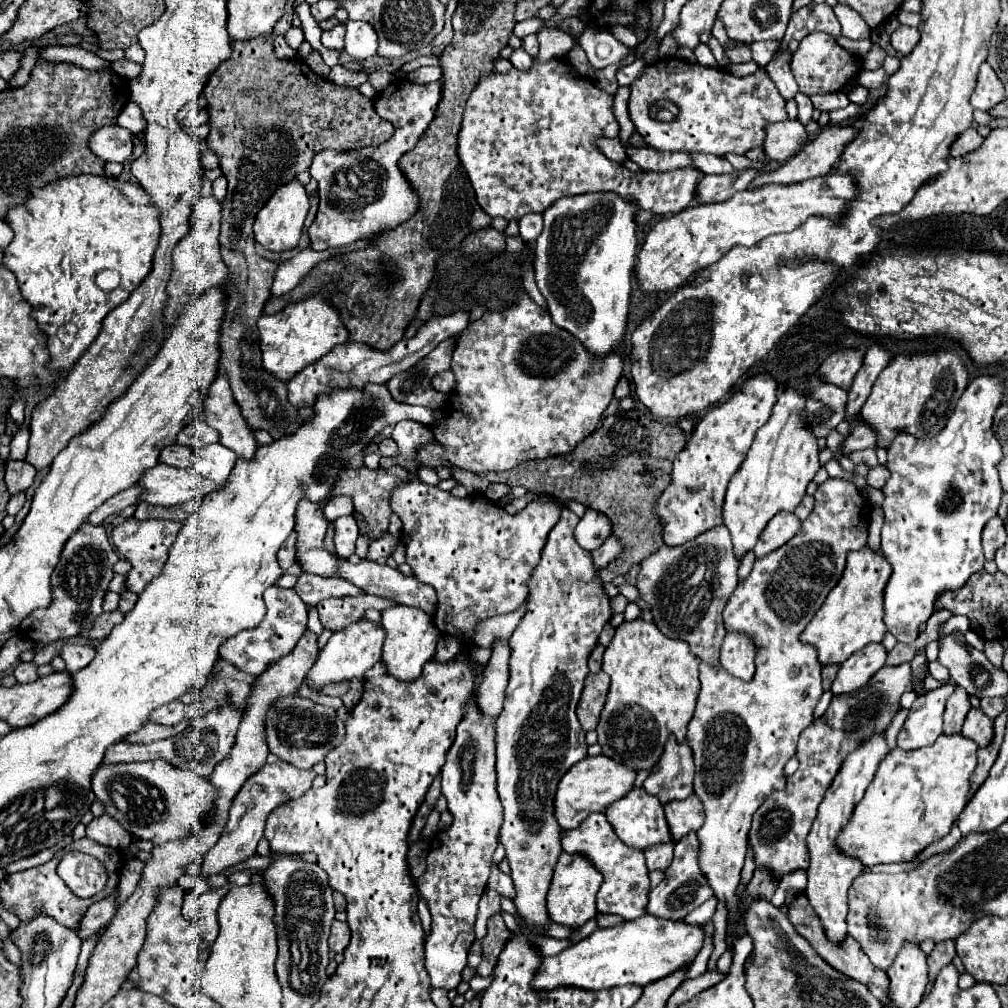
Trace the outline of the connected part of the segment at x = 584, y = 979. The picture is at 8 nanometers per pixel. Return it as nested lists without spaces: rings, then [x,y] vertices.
[[[651,915],[623,921],[621,925],[607,929],[599,927],[585,939],[563,949],[559,955],[543,957],[541,967],[531,979],[531,987],[535,991],[551,991],[557,987],[579,987],[587,991],[611,989],[619,985],[643,987],[679,967],[689,965],[697,957],[703,937],[705,933],[701,927],[691,927],[689,923],[671,923]]]

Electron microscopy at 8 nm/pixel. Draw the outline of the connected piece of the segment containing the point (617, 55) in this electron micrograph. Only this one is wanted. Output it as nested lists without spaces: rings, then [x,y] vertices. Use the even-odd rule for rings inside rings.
[[[587,27],[583,31],[581,47],[587,53],[589,65],[593,69],[605,69],[611,63],[619,63],[629,53],[629,47],[625,47],[609,31],[599,27]]]

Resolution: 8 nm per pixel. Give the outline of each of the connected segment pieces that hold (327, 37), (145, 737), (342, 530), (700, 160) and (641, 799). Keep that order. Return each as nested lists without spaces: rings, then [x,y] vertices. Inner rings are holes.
[[[335,25],[333,29],[323,31],[321,43],[323,43],[327,49],[337,49],[337,51],[341,51],[341,49],[343,49],[343,35],[345,35],[345,25]]]
[[[183,719],[181,723],[171,725],[171,727],[157,725],[157,723],[147,723],[135,735],[129,735],[125,741],[131,741],[131,743],[151,743],[151,741],[159,741],[159,739],[169,739],[169,737],[181,733],[183,729],[187,729],[189,725],[191,725],[191,719]]]
[[[353,515],[339,517],[335,521],[335,551],[339,557],[347,559],[355,553],[355,541],[359,537],[359,527]]]
[[[689,153],[693,165],[703,173],[731,173],[733,165],[725,157],[707,155],[707,153]]]
[[[633,787],[621,799],[611,803],[605,809],[605,817],[611,823],[615,835],[625,845],[631,845],[631,847],[637,847],[637,849],[645,849],[645,847],[655,845],[655,843],[669,843],[671,841],[671,835],[669,835],[669,829],[667,829],[667,821],[665,821],[665,813],[663,813],[663,805],[659,803],[659,799],[655,799],[655,795],[649,795],[643,787]]]

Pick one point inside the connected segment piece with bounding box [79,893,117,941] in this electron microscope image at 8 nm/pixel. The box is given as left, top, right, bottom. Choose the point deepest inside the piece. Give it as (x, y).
(100, 913)

